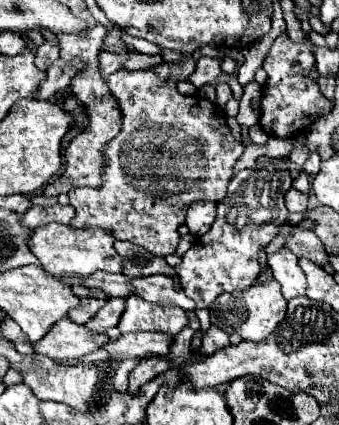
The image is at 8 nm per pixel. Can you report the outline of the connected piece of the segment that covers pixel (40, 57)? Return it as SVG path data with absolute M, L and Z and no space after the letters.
M43 43L41 47L37 47L37 53L35 53L35 65L39 67L39 69L47 69L53 61L57 61L59 59L59 45L53 45L53 43Z

